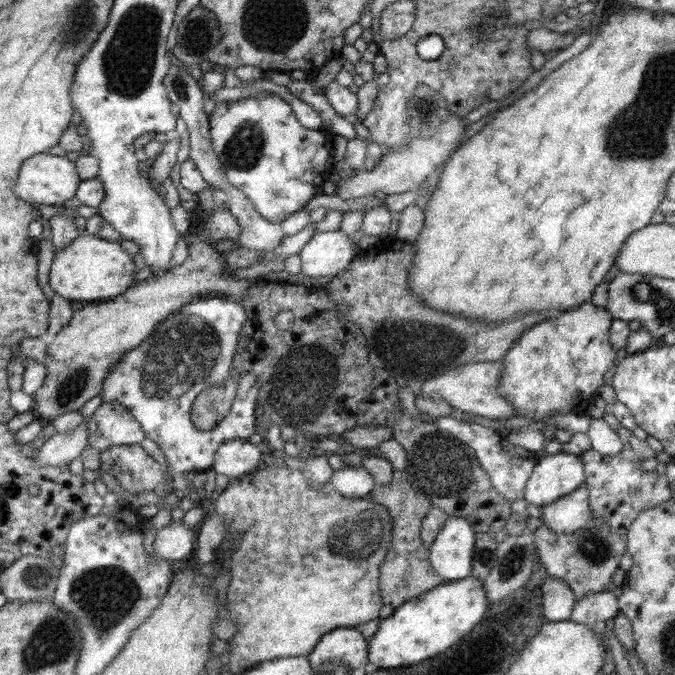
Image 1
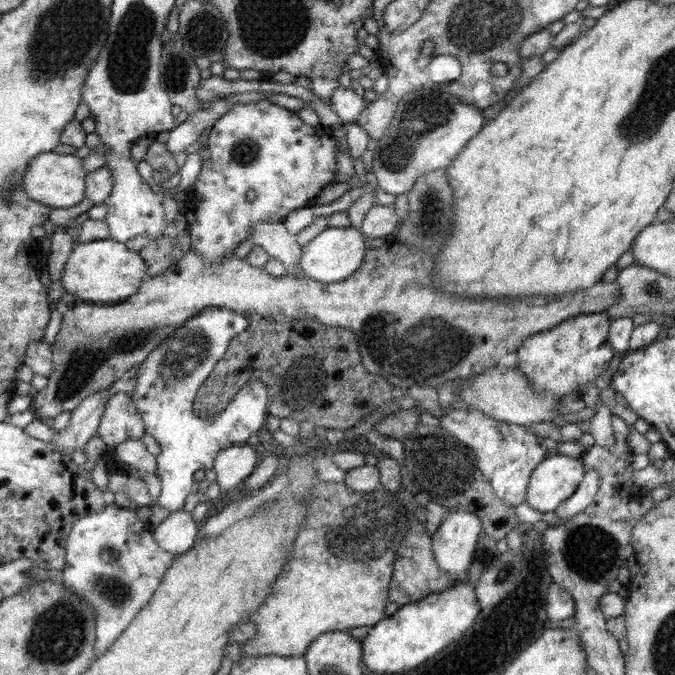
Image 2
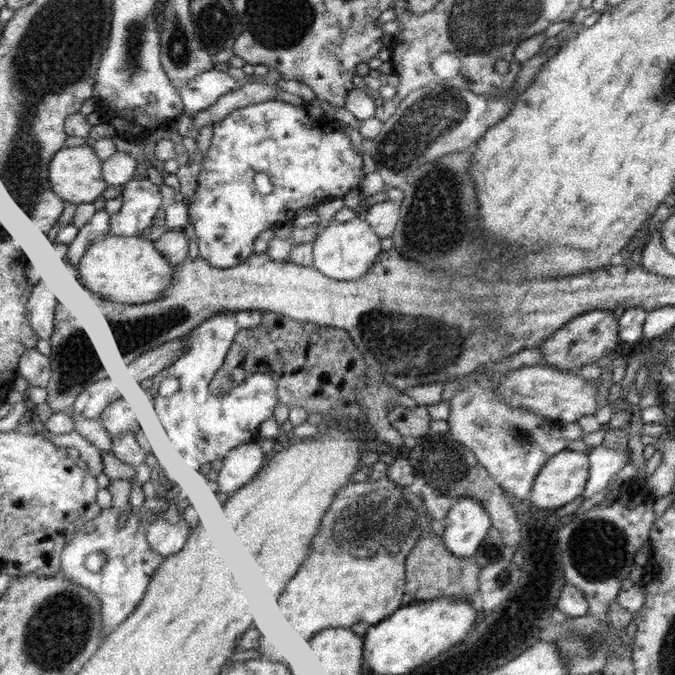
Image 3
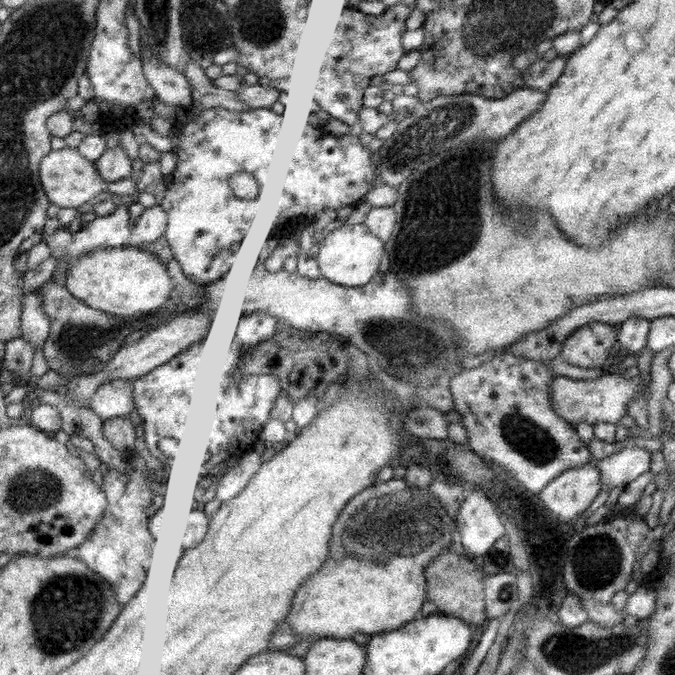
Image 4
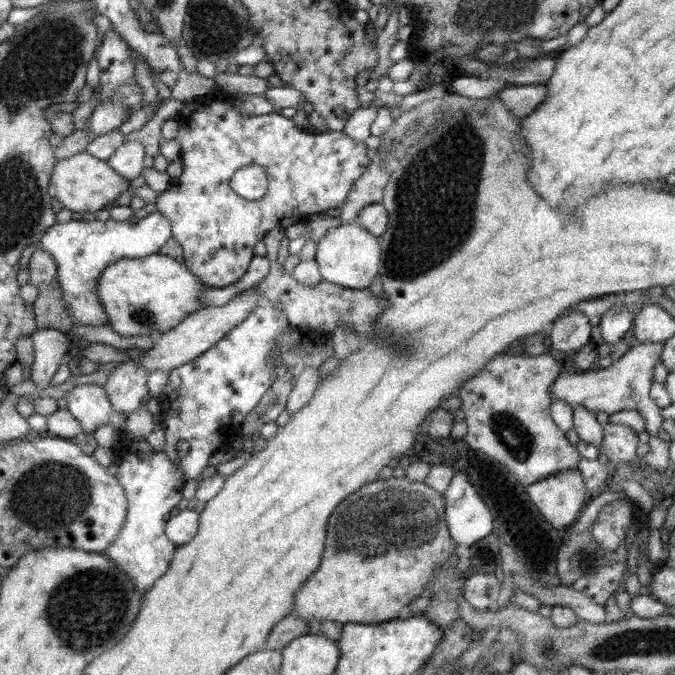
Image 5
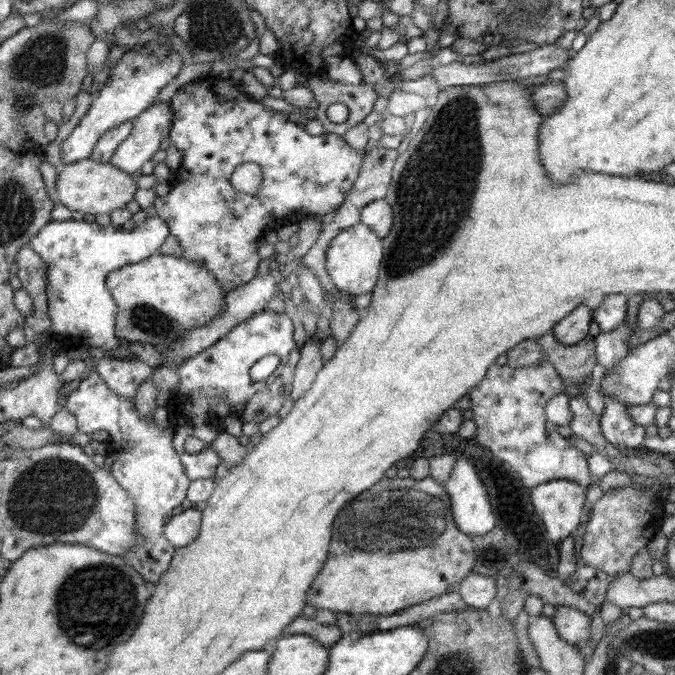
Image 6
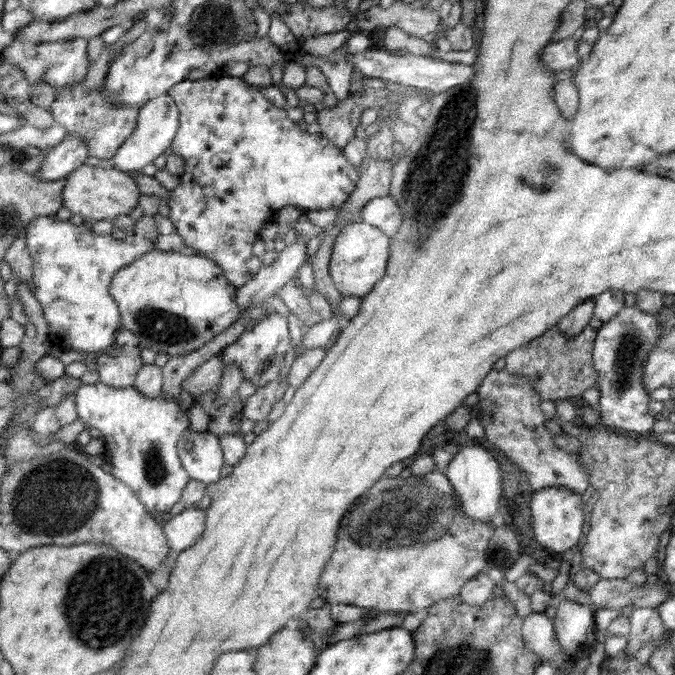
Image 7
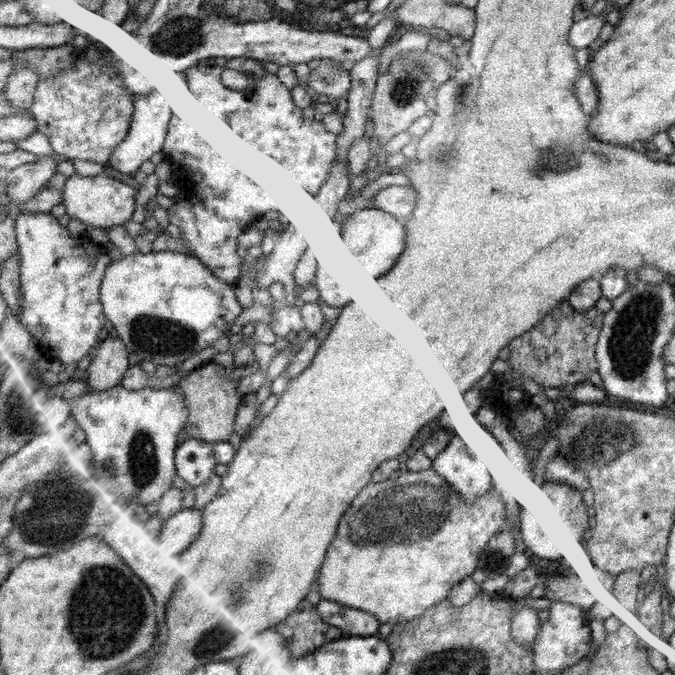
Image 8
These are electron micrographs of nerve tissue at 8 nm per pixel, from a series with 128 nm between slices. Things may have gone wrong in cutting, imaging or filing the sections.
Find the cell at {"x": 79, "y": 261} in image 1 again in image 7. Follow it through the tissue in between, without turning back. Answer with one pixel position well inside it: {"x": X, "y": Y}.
{"x": 176, "y": 302}

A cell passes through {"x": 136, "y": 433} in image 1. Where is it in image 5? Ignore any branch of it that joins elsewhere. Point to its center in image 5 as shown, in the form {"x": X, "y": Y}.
{"x": 127, "y": 387}

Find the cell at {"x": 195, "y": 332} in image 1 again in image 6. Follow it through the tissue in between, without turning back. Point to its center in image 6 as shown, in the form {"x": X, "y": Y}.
{"x": 224, "y": 370}

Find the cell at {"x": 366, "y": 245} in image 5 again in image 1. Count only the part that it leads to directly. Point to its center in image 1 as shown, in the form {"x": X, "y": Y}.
{"x": 327, "y": 254}

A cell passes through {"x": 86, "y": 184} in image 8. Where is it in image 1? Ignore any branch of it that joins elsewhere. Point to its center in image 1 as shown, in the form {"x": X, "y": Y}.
{"x": 45, "y": 180}

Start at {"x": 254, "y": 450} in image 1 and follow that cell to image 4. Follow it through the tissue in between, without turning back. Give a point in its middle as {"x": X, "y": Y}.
{"x": 230, "y": 487}

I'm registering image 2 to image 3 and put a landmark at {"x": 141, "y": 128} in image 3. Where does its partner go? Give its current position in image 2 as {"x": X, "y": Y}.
{"x": 134, "y": 133}

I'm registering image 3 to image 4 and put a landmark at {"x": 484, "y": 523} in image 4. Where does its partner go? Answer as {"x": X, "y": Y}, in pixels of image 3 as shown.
{"x": 475, "y": 517}

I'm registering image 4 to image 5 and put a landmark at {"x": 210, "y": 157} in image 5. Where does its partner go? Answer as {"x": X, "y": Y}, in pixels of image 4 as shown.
{"x": 202, "y": 155}

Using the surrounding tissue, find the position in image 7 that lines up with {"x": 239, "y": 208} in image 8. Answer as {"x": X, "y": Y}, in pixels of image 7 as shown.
{"x": 252, "y": 203}

